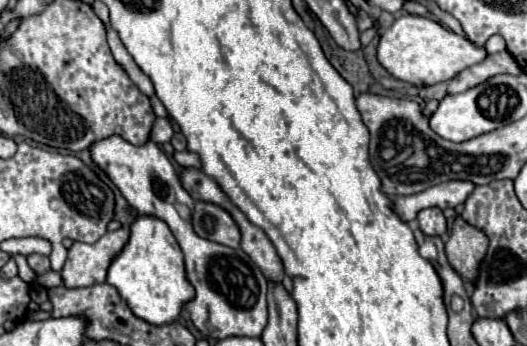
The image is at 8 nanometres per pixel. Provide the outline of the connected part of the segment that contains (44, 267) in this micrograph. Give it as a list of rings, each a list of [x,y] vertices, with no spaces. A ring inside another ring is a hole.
[[[36,253],[28,255],[28,263],[36,271],[36,275],[42,275],[42,273],[46,273],[50,269],[50,261],[48,261],[46,255],[36,255]]]

